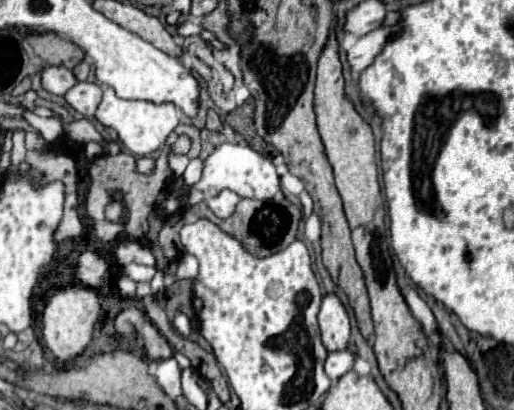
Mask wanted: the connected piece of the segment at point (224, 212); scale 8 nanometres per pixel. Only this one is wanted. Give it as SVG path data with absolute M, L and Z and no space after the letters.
M224 189L224 191L220 191L216 197L212 197L212 199L208 201L208 207L210 207L218 217L226 219L226 217L230 217L230 215L234 213L234 207L236 207L238 201L240 201L240 197L238 197L236 193Z

